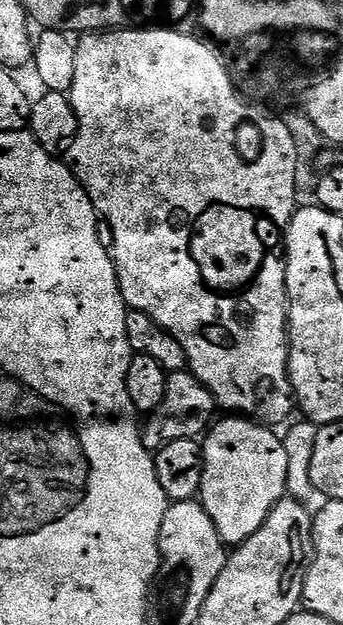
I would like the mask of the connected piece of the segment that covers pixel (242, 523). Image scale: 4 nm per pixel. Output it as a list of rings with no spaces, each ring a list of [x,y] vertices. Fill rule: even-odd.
[[[227,414],[224,417],[224,420],[216,419],[206,429],[201,440],[203,473],[198,499],[209,514],[209,518],[213,518],[213,526],[217,526],[223,543],[228,546],[238,546],[261,528],[276,502],[284,499],[289,488],[287,483],[289,454],[285,454],[283,436],[275,433],[274,427],[238,414]]]

